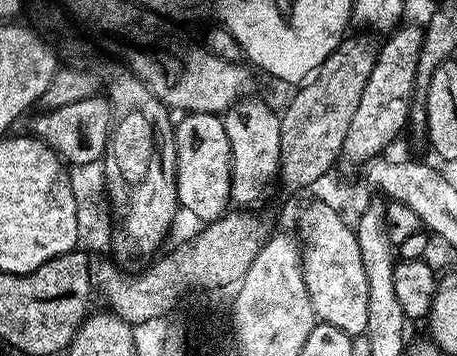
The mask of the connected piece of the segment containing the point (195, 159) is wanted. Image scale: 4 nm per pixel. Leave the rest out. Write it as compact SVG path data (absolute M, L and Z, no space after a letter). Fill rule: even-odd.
M190 112L176 121L175 135L178 161L189 160L189 169L183 172L184 179L189 179L183 184L184 207L186 204L202 222L220 219L230 211L232 194L232 150L224 119L220 115Z

